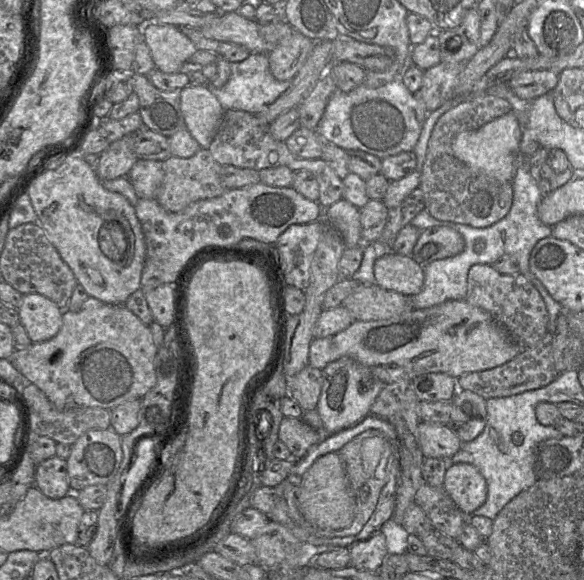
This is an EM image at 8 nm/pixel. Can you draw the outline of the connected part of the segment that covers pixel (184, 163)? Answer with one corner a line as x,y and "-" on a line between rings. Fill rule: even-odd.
201,148
189,158
170,156
163,161
164,179
157,189
156,200
167,211
178,212
196,201
218,197
226,191
221,184
220,168
221,165
206,148

